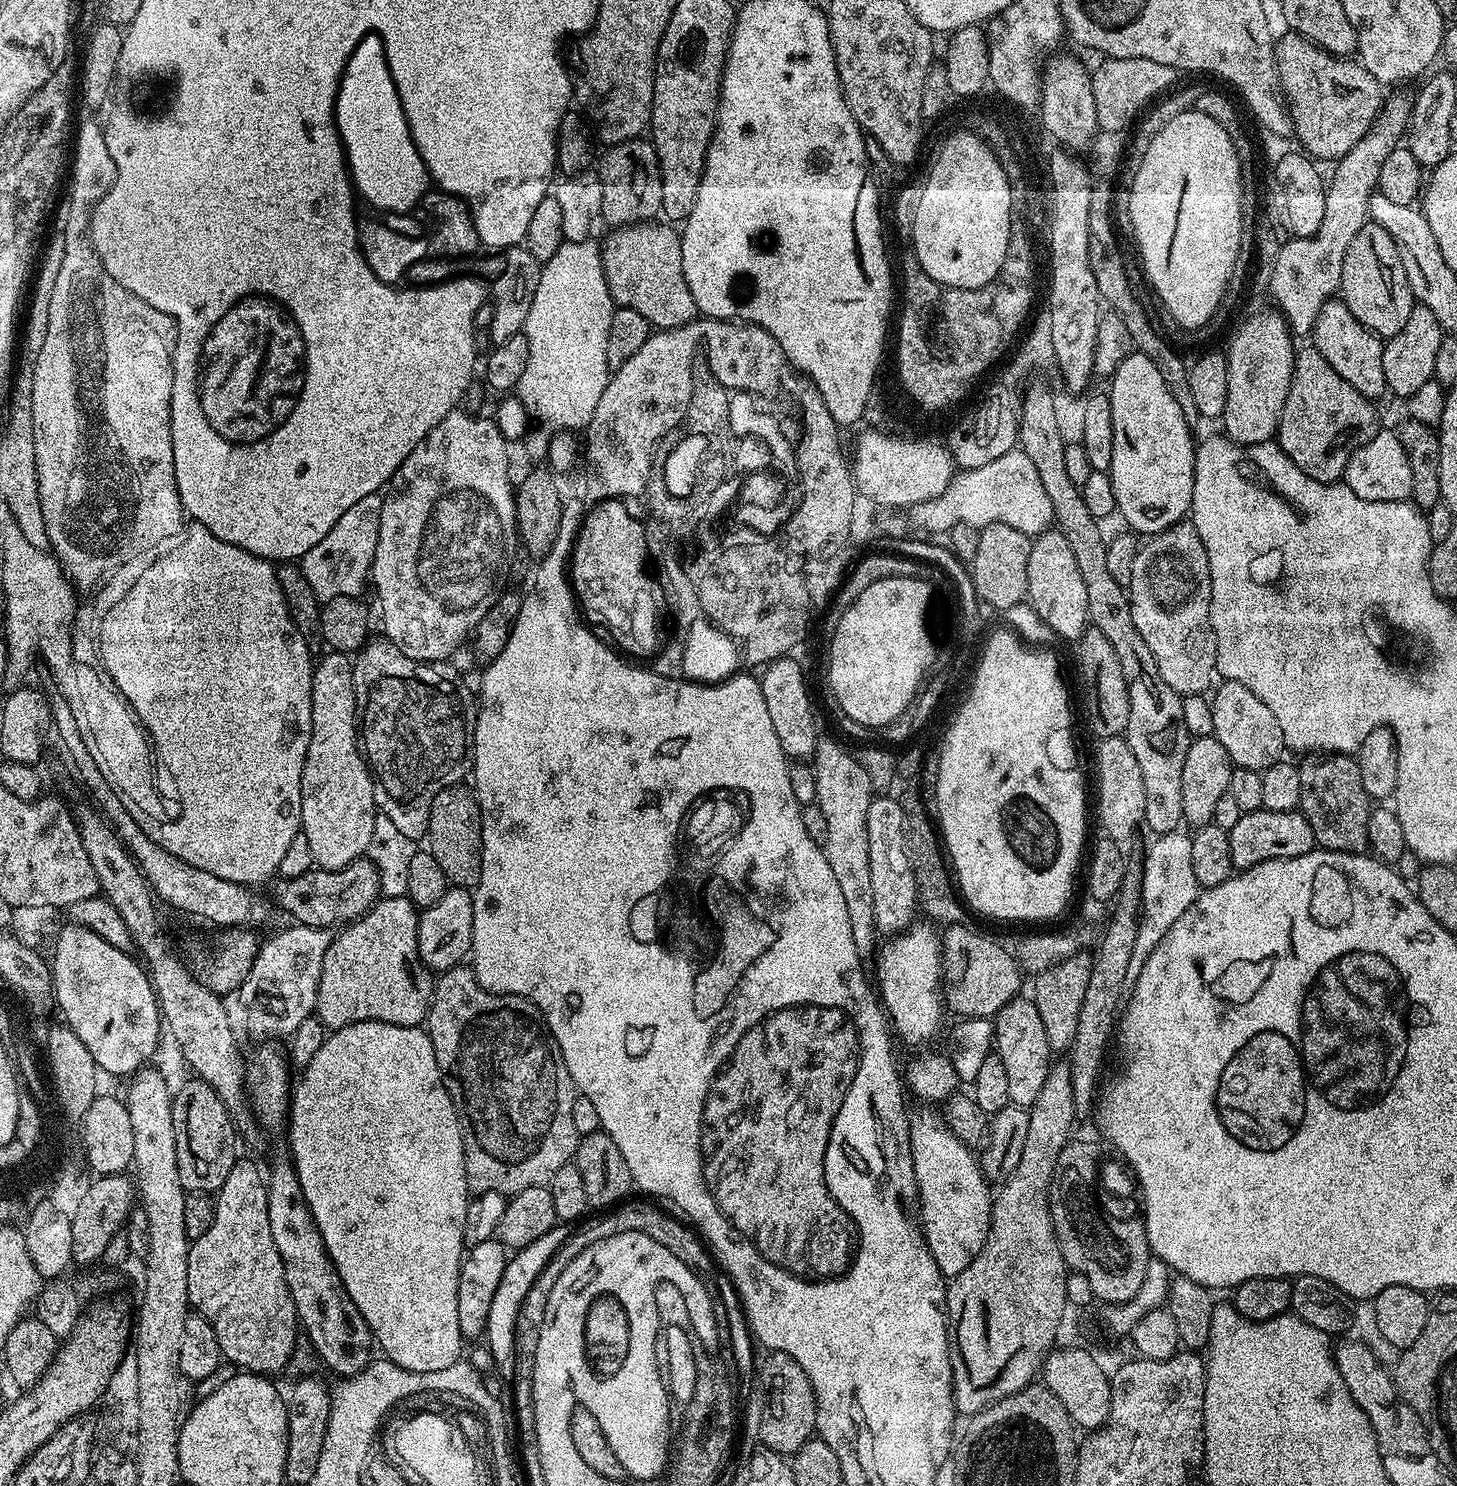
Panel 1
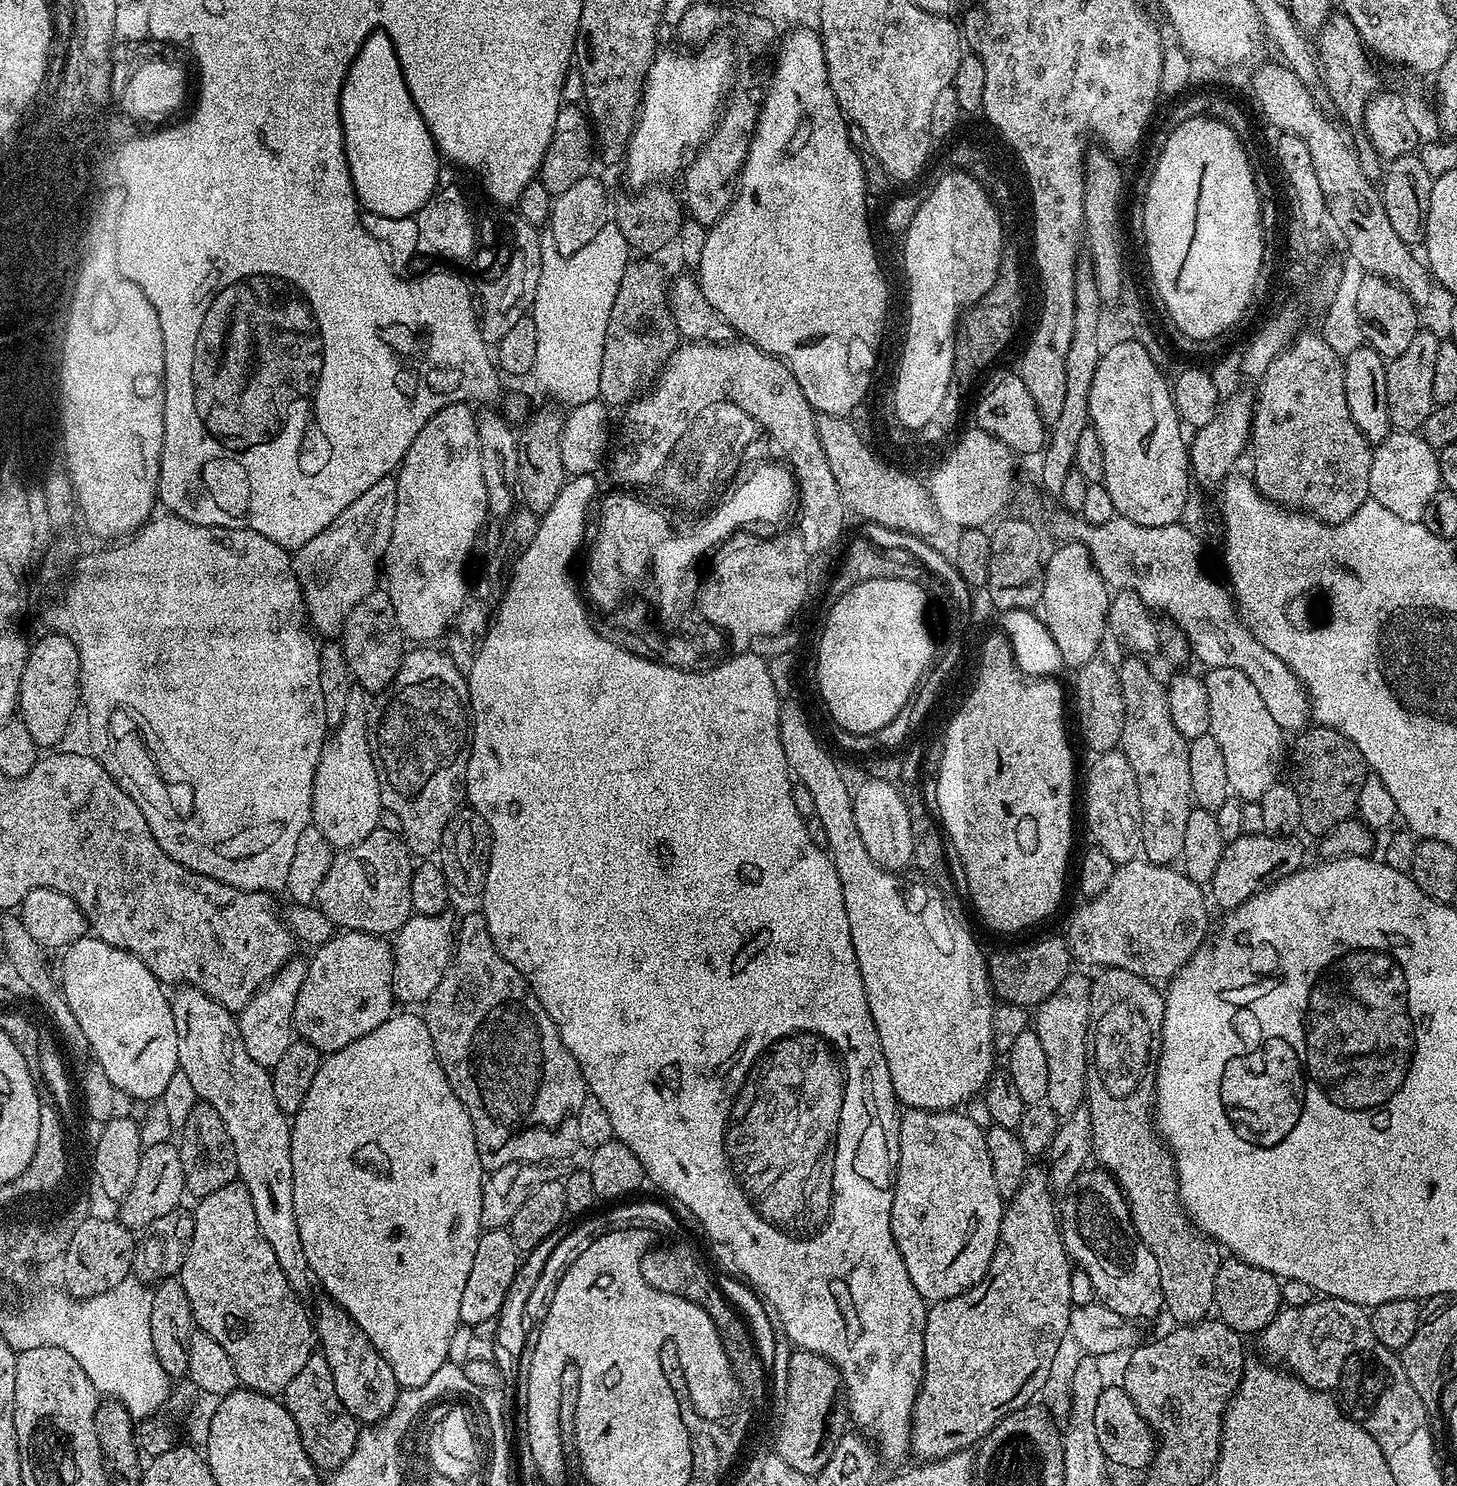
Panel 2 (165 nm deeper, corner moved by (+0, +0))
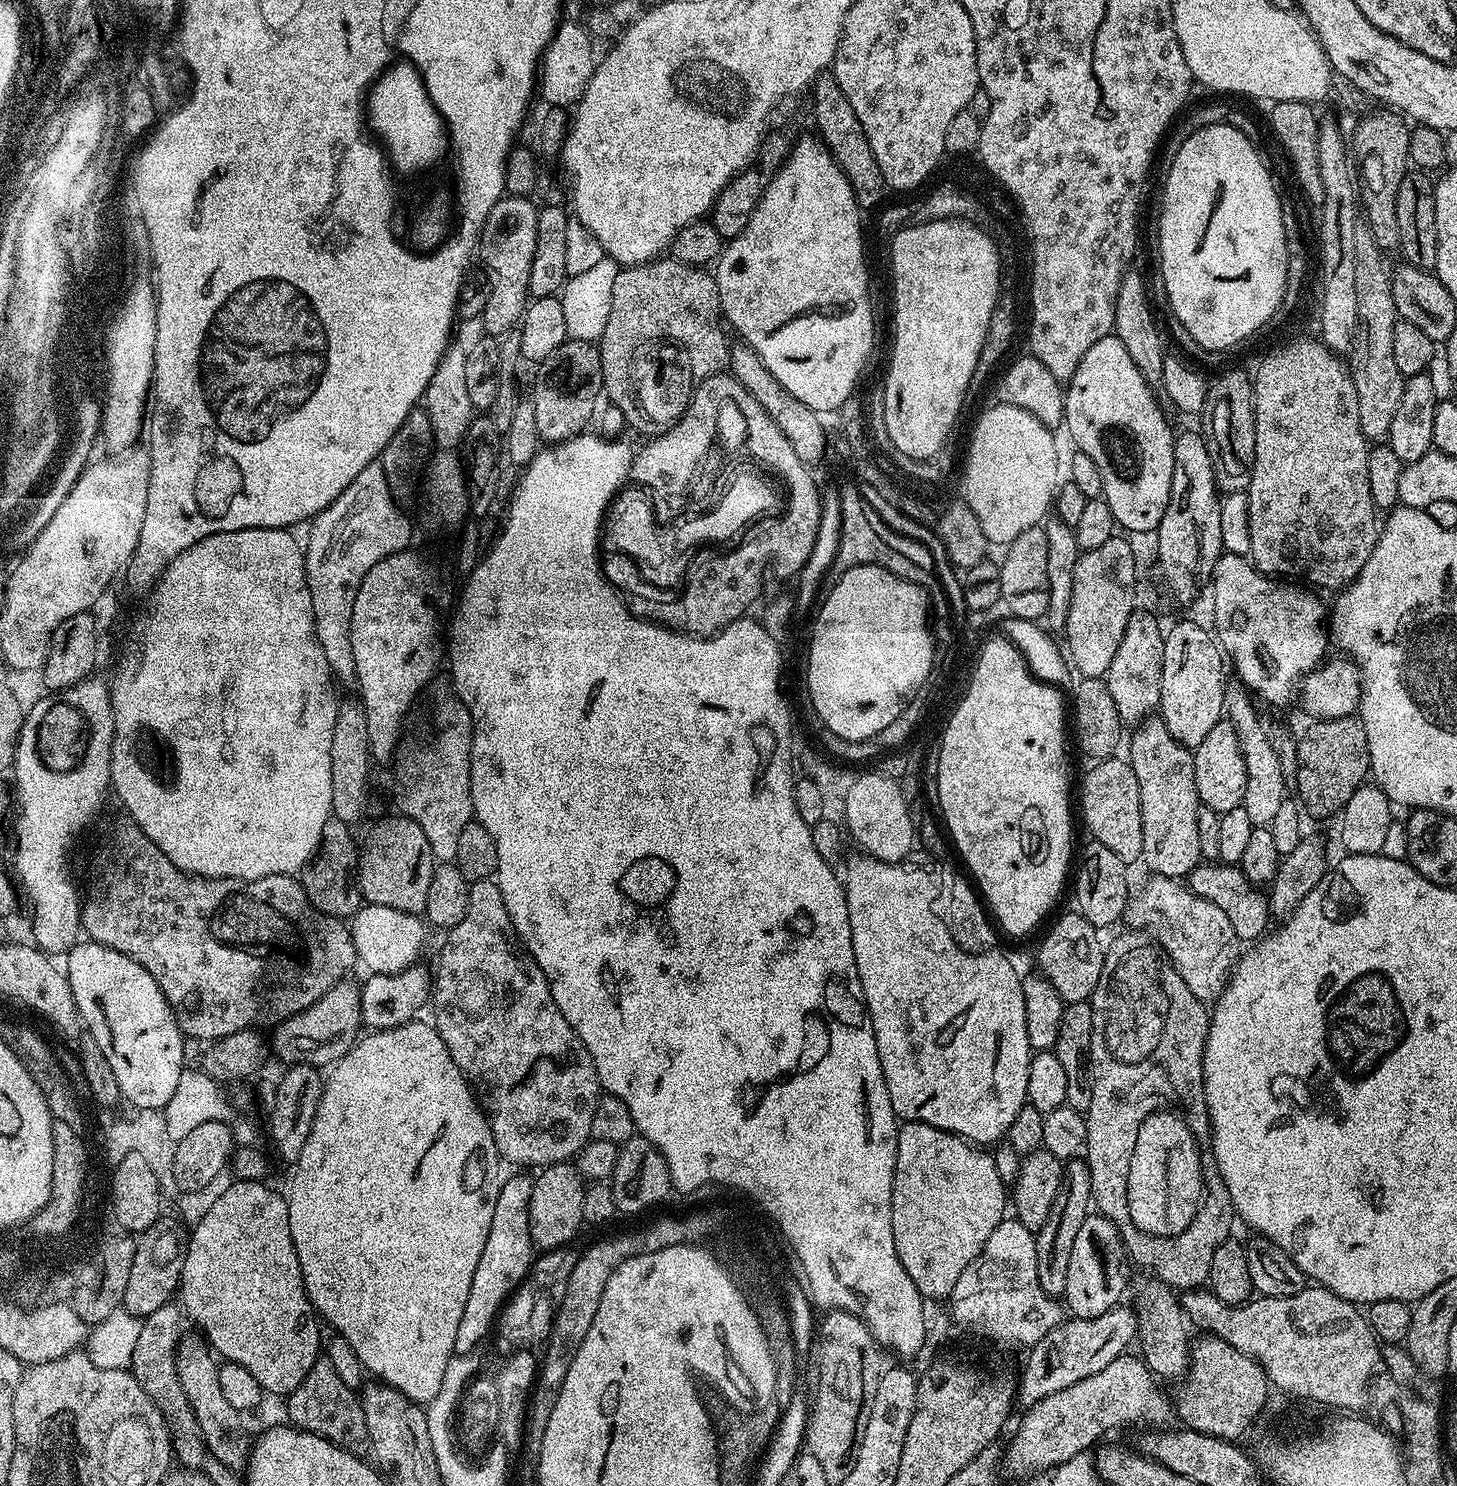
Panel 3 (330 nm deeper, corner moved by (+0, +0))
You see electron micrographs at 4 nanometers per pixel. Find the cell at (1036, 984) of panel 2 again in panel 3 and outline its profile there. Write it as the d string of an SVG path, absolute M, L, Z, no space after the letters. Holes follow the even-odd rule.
M1071 910L1048 932L1048 937L1036 952L1039 975L1045 976L1058 990L1065 1005L1077 1004L1083 1000L1091 1001L1092 992L1098 986L1102 974L1105 949L1100 948L1098 930L1079 911Z

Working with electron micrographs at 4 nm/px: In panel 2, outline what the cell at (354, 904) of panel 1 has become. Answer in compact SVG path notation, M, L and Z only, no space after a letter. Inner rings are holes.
M379 827L375 828L360 844L352 848L337 851L332 857L332 865L322 878L322 886L318 890L315 903L320 912L340 930L369 932L372 936L391 937L414 915L410 902L410 884L414 871L414 857L408 851L407 844L397 833Z

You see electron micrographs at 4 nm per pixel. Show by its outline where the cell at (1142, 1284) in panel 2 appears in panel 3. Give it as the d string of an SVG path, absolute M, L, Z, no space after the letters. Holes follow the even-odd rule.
M1149 1279L1148 1293L1134 1304L1136 1320L1139 1324L1138 1344L1144 1347L1142 1359L1152 1375L1161 1381L1179 1381L1187 1373L1190 1359L1190 1339L1188 1340L1189 1321L1177 1293L1159 1280Z

